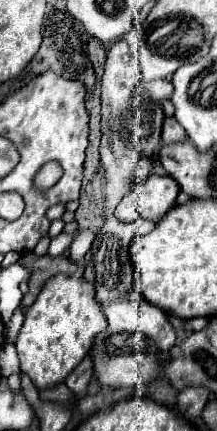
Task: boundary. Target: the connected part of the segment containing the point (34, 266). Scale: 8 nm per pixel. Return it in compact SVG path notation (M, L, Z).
M34 252L22 254L18 262L32 272L32 276L30 276L30 290L28 290L28 294L24 294L24 298L20 302L20 310L26 310L36 300L36 296L42 290L42 286L44 286L46 280L50 280L52 276L56 276L60 272L70 276L78 268L70 258L48 256L48 254L46 256L36 256Z

